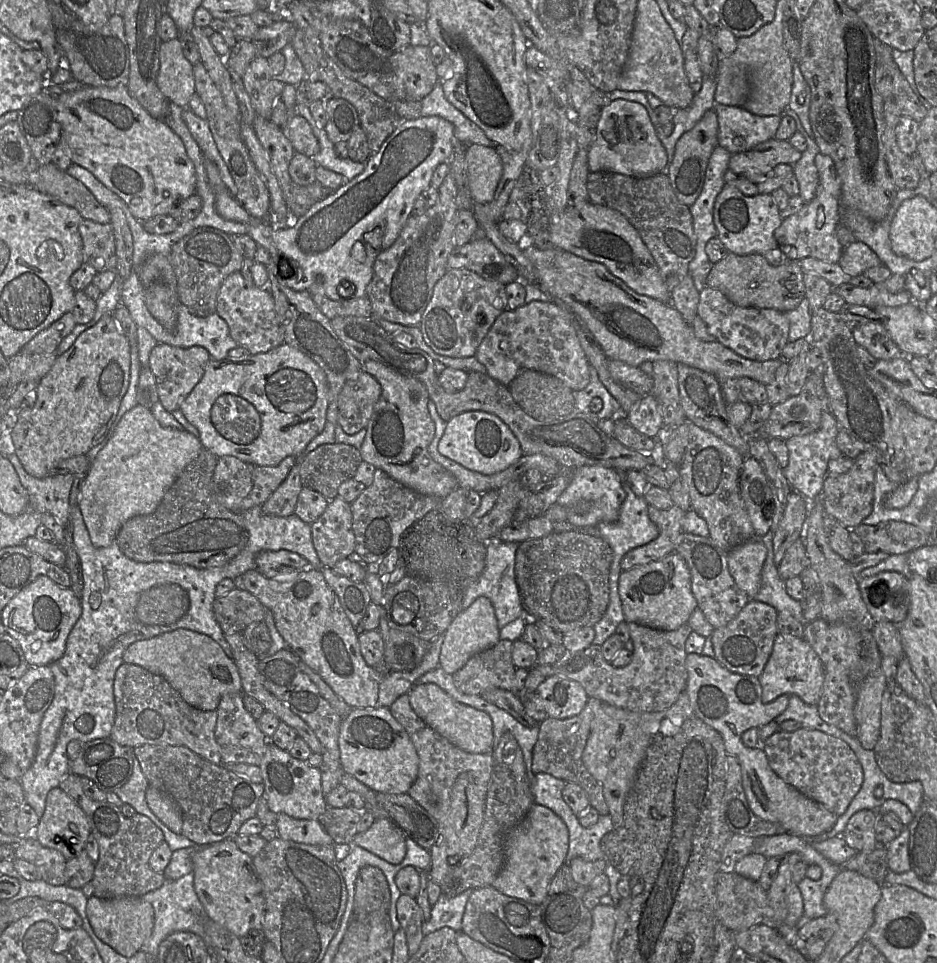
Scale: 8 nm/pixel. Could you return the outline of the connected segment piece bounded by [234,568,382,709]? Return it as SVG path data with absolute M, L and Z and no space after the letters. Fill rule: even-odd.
M306 568L284 578L269 579L256 569L234 579L238 589L248 591L272 612L275 625L287 648L316 672L352 709L375 708L379 679L365 662L355 627L338 596L325 581L321 569Z

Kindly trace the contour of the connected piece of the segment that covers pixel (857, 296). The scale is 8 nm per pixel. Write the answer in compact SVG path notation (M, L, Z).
M850 283L833 288L833 292L840 295L846 303L866 306L875 309L879 306L897 307L910 303L910 293L903 289L898 293L890 293L883 283L873 283L870 287L861 288Z

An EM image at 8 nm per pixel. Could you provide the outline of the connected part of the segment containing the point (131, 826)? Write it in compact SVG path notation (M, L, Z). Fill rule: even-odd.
M69 773L59 784L64 791L85 813L91 835L99 847L99 858L94 864L93 895L101 899L119 897L141 897L159 889L166 878L163 873L156 873L149 866L149 858L154 850L164 841L162 831L144 815L135 813L125 817L120 808L106 801L94 801L88 798L81 786L80 778Z

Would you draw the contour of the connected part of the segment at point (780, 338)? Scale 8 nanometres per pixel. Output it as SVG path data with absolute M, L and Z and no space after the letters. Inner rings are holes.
M705 286L700 292L697 315L719 343L752 361L780 359L781 352L788 343L790 324L785 313L774 309L739 307L714 288Z

